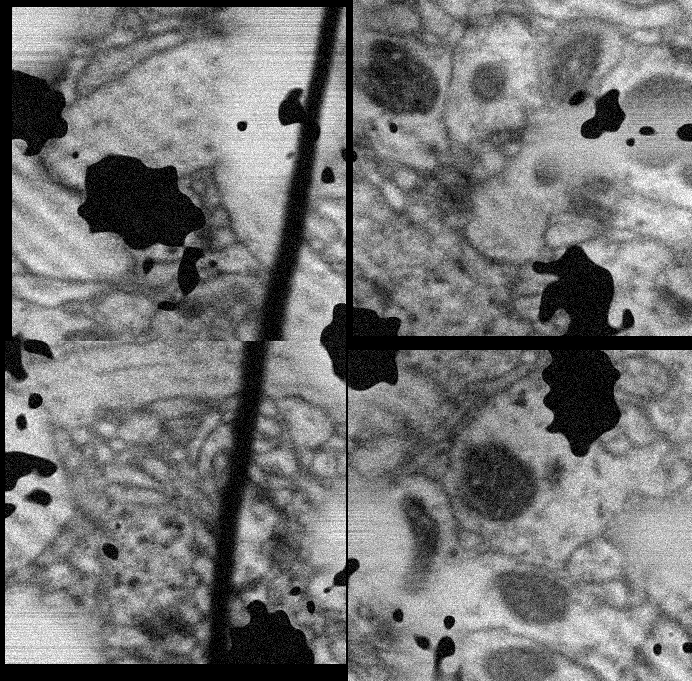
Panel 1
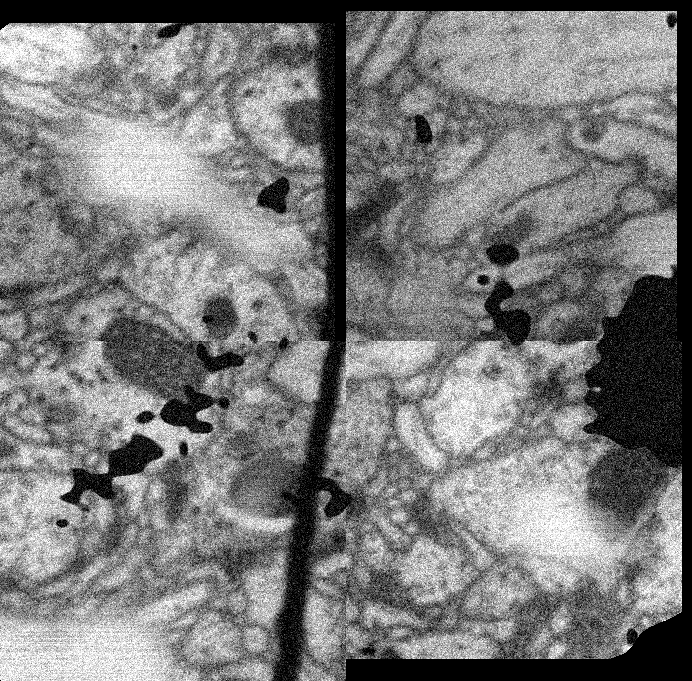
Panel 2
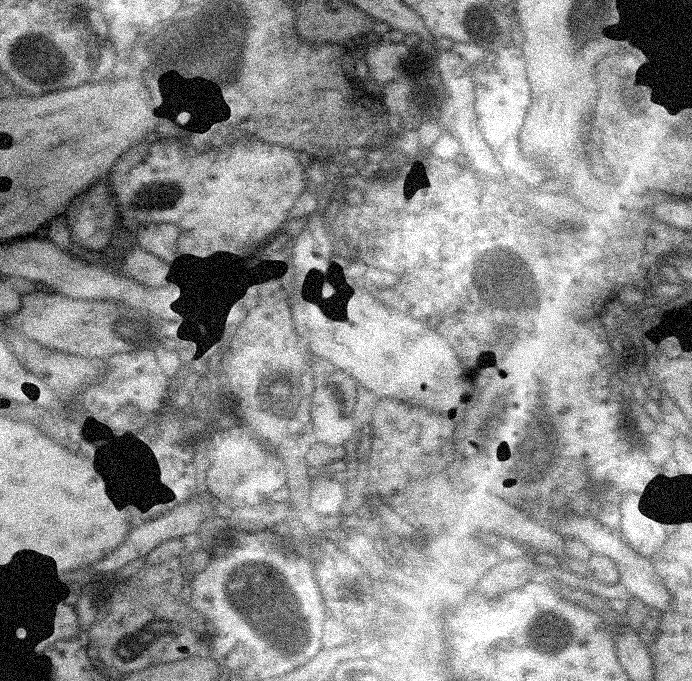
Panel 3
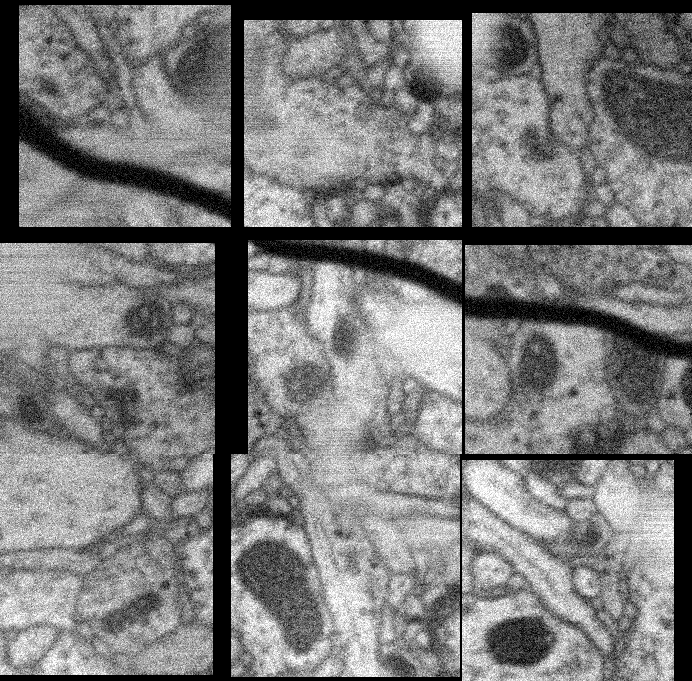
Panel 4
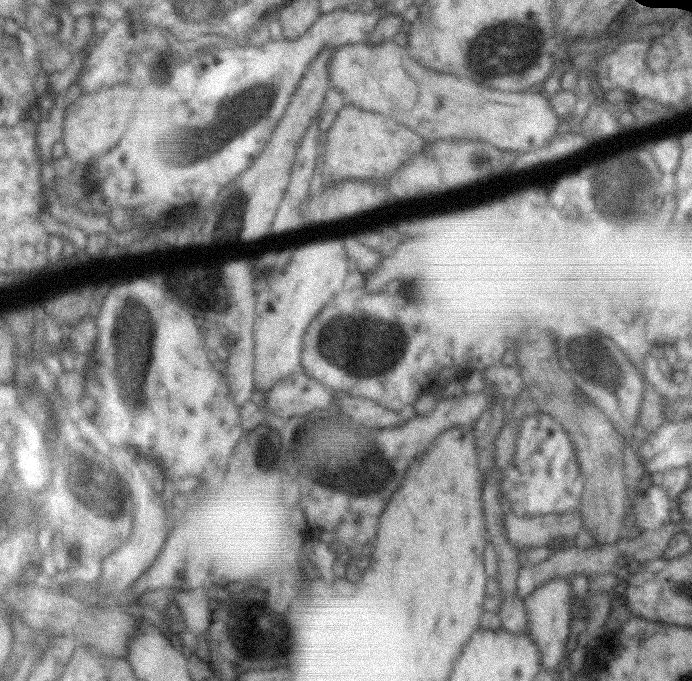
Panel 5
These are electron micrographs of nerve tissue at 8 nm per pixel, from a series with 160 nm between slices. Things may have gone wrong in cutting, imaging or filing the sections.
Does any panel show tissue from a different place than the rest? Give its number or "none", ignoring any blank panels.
none

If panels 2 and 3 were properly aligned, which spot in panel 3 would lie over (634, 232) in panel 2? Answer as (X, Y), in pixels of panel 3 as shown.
(14, 267)

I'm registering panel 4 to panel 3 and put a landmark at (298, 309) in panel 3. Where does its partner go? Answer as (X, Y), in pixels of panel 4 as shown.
(325, 292)

